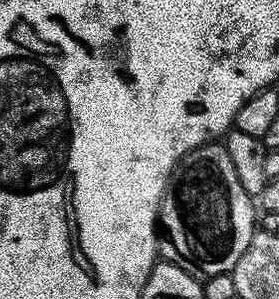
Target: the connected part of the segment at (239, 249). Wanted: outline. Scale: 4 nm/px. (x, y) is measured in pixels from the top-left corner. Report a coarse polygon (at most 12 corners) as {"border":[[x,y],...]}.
{"border":[[222,142],[172,169],[158,254],[196,277],[229,273],[257,207]]}

